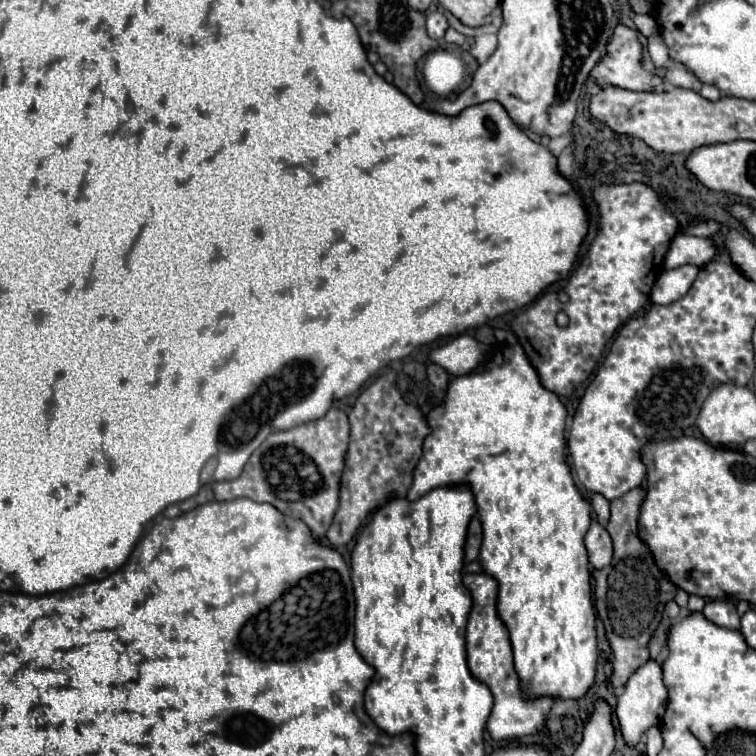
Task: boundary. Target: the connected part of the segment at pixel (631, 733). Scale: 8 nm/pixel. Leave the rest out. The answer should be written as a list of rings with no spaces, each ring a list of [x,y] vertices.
[[[649,659],[643,667],[639,667],[639,671],[635,671],[635,675],[631,675],[631,679],[625,685],[623,695],[617,699],[617,719],[621,723],[621,733],[625,737],[625,741],[629,745],[639,743],[643,731],[647,731],[651,725],[657,725],[663,717],[667,705],[667,687],[663,683],[663,667],[661,663]]]

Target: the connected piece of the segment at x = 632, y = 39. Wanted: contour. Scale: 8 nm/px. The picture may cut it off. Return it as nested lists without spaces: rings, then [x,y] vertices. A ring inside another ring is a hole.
[[[617,25],[613,31],[613,37],[607,45],[607,53],[605,57],[591,69],[591,79],[597,83],[597,87],[621,87],[621,89],[629,89],[629,91],[663,91],[665,85],[657,75],[651,75],[643,69],[641,65],[641,57],[643,57],[643,45],[639,43],[637,31],[625,27],[625,25]]]

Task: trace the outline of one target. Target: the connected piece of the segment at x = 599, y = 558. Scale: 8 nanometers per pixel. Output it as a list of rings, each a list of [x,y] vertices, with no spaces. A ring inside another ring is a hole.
[[[593,519],[587,535],[585,535],[585,547],[587,547],[587,553],[589,553],[589,563],[591,567],[595,569],[603,569],[611,563],[611,557],[613,557],[613,541],[607,533],[607,529],[597,521]]]

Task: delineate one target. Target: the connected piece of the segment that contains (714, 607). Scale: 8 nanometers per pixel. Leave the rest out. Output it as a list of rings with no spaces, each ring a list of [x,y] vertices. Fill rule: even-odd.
[[[721,599],[721,601],[707,601],[707,605],[703,607],[703,615],[725,629],[739,629],[739,615],[737,609],[731,601]]]

